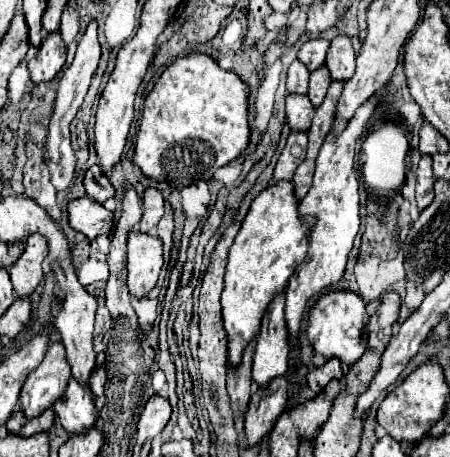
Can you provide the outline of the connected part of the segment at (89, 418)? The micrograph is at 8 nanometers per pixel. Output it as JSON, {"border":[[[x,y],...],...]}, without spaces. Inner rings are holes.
{"border":[[[69,380],[65,396],[55,402],[55,414],[61,420],[63,428],[71,434],[85,434],[95,426],[95,400],[87,394],[85,386],[77,380]]]}

